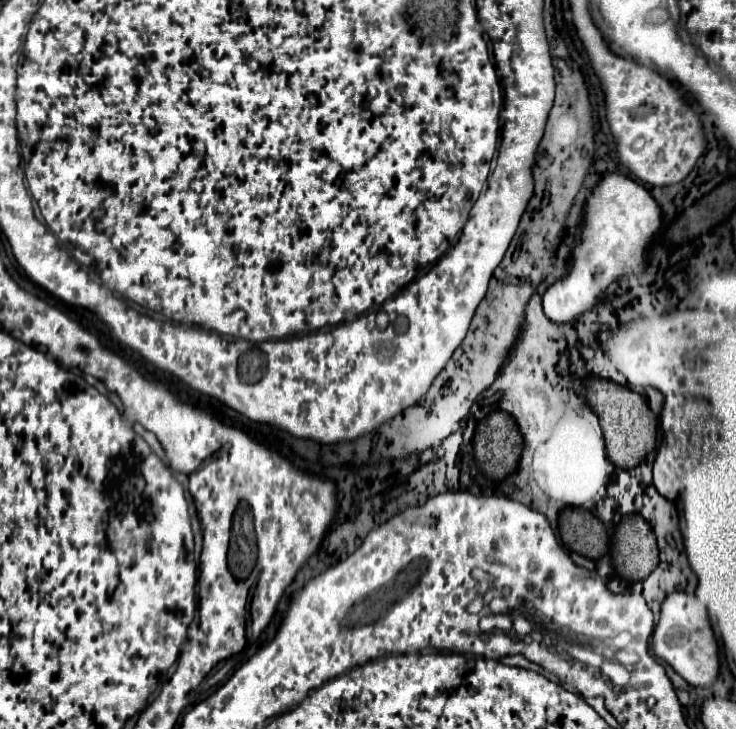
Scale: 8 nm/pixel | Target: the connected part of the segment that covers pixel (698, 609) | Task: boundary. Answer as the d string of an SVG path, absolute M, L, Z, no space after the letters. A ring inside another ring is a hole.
M673 592L661 604L661 618L653 630L653 652L657 658L665 660L681 678L685 678L691 686L711 686L719 674L719 650L717 640L713 636L709 616L705 606L697 604L697 598L689 592Z

